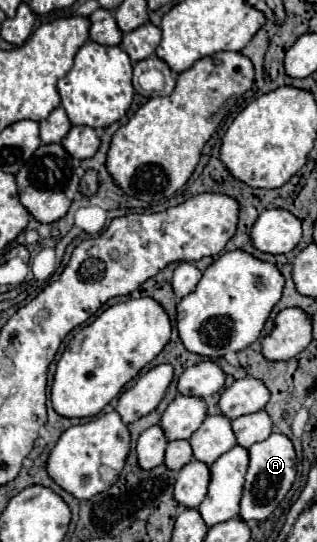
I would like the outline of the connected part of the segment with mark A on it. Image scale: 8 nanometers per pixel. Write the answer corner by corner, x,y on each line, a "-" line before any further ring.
272,432
270,438
250,446
250,466
240,504
240,518
246,522
266,520
274,512
274,508
282,502
282,498
288,494
294,478
296,478
296,452
288,436

